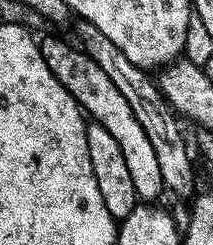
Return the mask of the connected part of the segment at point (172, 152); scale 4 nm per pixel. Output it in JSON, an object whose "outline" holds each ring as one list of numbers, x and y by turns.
{"outline":[[76,20,73,25,76,37,74,40,78,48,87,53,89,59,93,59,93,63,97,63,101,71,105,71,105,75,109,75,113,87,117,87,125,103,129,103,133,116,137,118,137,123,141,123,141,128,145,130,145,136,157,155,157,164,161,166,161,179,164,186,168,190,172,189,179,197,190,198,196,192,195,169,191,166,191,153,187,150,187,141,183,138,182,127,179,126,180,118,163,97,156,78,142,64,134,65,130,55,122,49,124,46,118,40,115,42,101,26,94,25,91,21,78,21]]}

